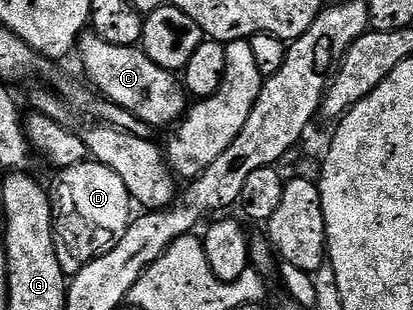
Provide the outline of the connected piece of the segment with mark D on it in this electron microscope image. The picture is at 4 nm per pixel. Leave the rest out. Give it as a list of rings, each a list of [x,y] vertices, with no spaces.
[[[86,160],[71,167],[60,169],[57,178],[49,188],[51,198],[51,216],[54,218],[54,249],[57,262],[66,277],[79,273],[85,265],[102,252],[107,252],[125,234],[133,218],[133,201],[125,187],[125,182],[113,170],[103,163]]]

